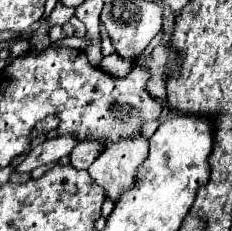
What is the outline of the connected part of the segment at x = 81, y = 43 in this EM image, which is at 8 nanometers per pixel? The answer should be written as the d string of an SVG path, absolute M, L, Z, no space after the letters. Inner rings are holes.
M75 36L61 39L57 42L52 43L53 46L70 47L77 50L84 50L88 45L88 41L85 38L78 38Z

